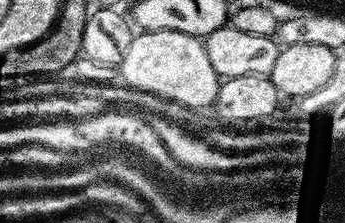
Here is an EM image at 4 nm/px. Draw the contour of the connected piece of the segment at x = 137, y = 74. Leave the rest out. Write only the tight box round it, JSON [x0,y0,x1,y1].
[121,31,221,110]

